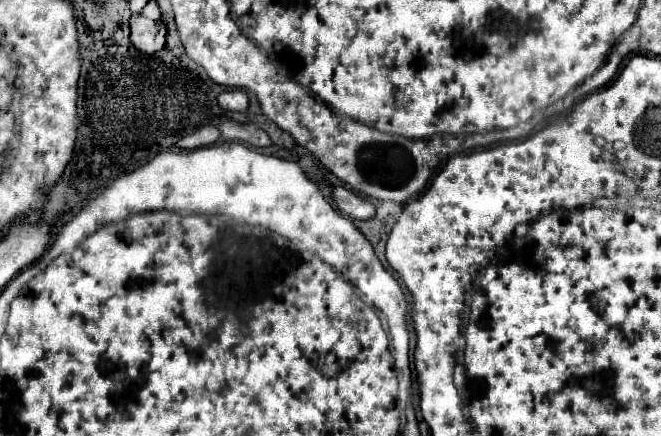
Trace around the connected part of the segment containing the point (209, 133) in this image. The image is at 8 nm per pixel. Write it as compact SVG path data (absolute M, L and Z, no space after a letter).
M203 126L203 128L195 130L193 134L181 138L177 142L177 146L185 148L185 150L195 150L195 148L203 148L203 146L215 144L217 138L219 138L219 130L215 126Z

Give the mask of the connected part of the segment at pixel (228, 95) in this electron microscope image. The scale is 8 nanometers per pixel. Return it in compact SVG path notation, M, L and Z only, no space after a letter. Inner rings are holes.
M225 90L225 92L219 94L217 100L219 100L219 106L221 106L223 110L243 112L243 110L247 110L247 106L249 106L249 98L247 98L247 94L241 92L241 90Z

